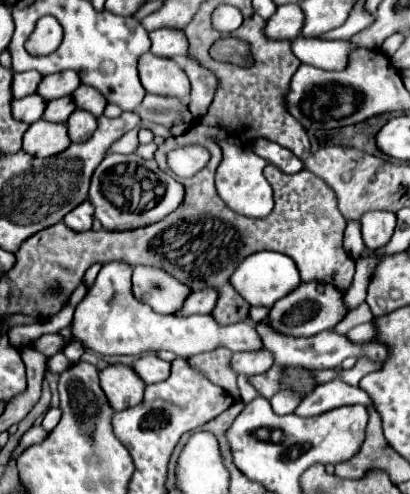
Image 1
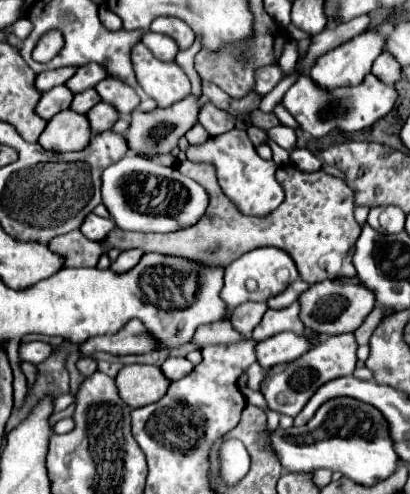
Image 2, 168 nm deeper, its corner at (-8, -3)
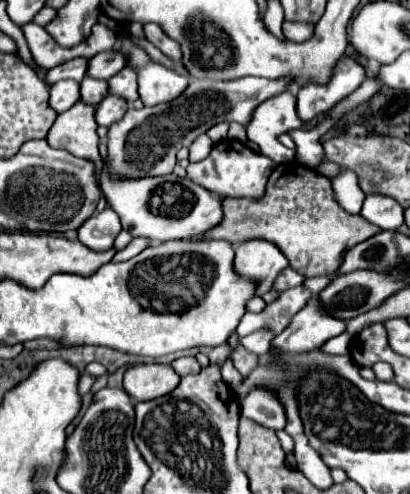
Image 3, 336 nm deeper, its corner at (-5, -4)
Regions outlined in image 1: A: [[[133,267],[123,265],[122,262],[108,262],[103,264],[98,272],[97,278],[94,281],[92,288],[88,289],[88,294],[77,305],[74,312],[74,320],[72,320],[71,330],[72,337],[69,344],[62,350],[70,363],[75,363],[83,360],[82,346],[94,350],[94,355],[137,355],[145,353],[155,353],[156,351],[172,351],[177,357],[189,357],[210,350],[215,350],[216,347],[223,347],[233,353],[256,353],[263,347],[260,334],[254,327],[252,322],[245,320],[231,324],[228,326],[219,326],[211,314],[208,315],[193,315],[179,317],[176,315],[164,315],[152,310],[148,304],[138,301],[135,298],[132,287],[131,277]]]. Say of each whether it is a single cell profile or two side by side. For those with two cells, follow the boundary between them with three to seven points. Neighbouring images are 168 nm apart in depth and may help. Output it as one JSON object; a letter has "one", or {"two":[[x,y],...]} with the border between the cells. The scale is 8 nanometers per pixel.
{"A":"one"}

